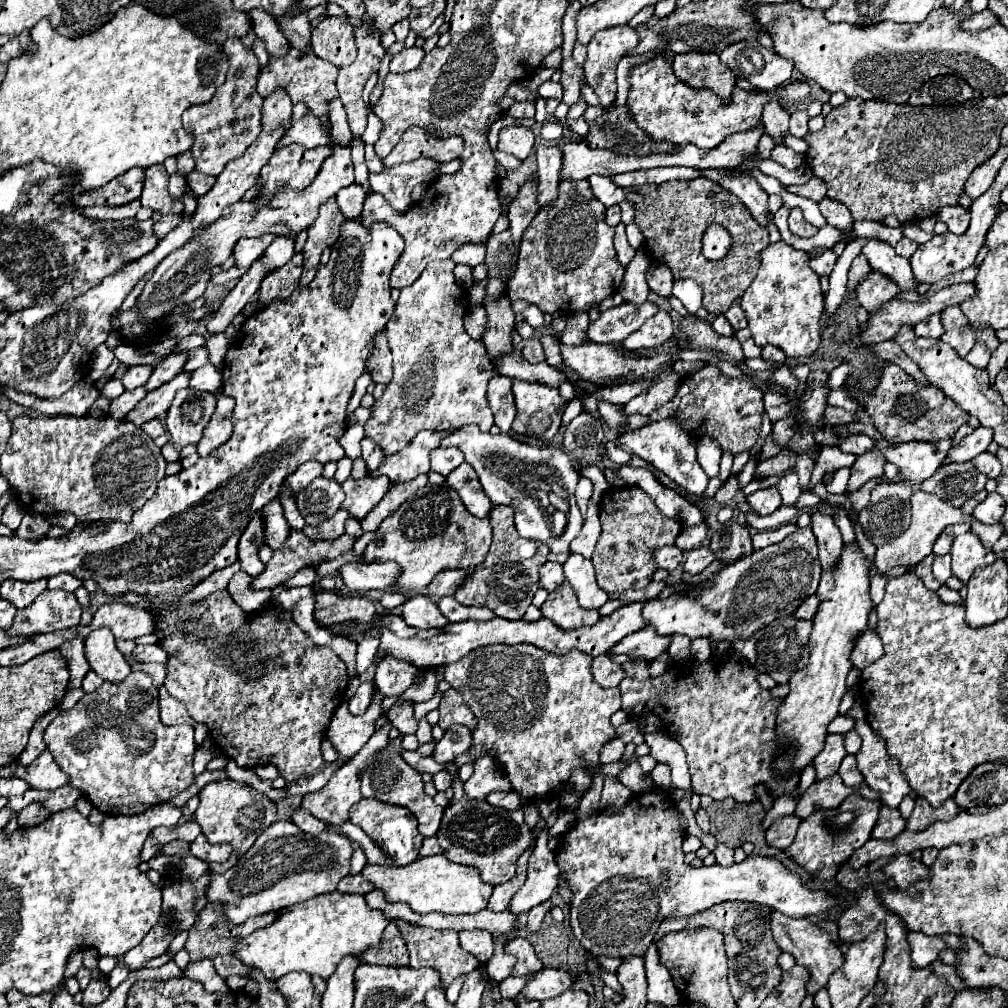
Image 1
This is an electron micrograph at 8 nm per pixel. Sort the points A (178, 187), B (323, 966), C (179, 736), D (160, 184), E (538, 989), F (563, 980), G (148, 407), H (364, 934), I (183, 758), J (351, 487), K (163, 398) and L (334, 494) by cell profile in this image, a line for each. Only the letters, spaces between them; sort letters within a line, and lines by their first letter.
A
B H
C I
D
E F
G K
J
L

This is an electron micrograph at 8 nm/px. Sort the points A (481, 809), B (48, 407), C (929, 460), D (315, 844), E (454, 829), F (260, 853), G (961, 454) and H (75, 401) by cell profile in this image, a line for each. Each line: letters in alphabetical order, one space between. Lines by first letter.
A E
B H
C
D F
G

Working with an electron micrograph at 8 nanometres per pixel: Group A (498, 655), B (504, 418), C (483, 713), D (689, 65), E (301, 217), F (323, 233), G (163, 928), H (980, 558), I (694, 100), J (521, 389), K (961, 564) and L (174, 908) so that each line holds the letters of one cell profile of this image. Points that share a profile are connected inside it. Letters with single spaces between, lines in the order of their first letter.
A C
B
D
E
F
G L
H K
I
J

